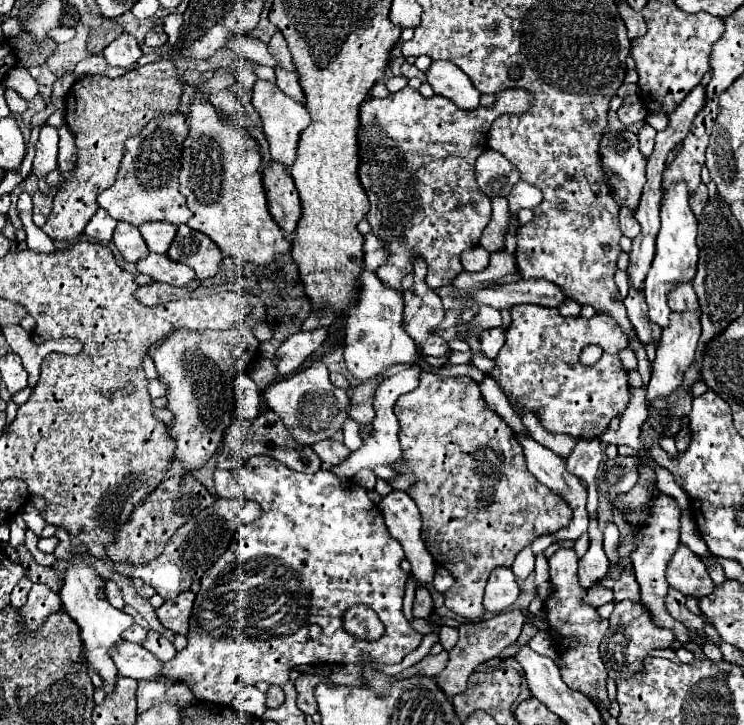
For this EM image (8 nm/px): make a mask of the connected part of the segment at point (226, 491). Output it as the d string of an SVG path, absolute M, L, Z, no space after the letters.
M215 469L213 473L213 481L215 481L215 491L219 497L229 497L229 499L243 499L243 493L237 485L237 479L233 475L233 471L221 471Z

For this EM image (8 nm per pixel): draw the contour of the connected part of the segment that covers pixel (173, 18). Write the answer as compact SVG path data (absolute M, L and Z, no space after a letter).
M167 13L161 17L161 25L163 25L163 31L169 35L169 43L173 43L173 39L177 41L181 23L183 23L183 19L179 13Z

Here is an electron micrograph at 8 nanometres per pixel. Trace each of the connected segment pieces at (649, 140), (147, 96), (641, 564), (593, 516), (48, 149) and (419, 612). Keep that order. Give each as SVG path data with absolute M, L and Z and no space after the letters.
M643 125L639 131L639 151L643 153L643 157L651 157L653 153L653 143L655 143L655 135L657 131L651 125Z
M157 61L139 69L127 71L119 79L89 75L69 89L65 95L65 119L75 133L77 165L71 181L65 181L55 193L53 209L47 223L41 227L53 241L77 239L89 219L97 213L97 195L109 189L119 171L125 153L125 139L139 133L147 121L159 113L175 113L181 97L181 83L173 61Z
M659 493L657 501L653 503L653 517L645 523L645 527L641 531L643 539L639 541L637 549L631 553L631 561L633 561L633 571L635 571L635 577L637 577L637 583L641 587L641 605L645 605L645 609L649 611L655 625L661 625L665 629L673 629L675 637L681 643L685 643L685 641L691 639L691 637L687 637L689 633L687 633L685 625L681 621L673 619L671 613L665 607L667 589L669 589L665 569L667 569L667 563L669 563L671 555L679 547L679 517L681 517L681 513L679 513L677 501L673 497L669 497L669 495Z
M593 487L593 497L589 491L589 501L587 501L587 509L589 509L589 549L587 553L579 559L579 583L583 587L593 585L595 581L599 581L601 577L605 577L607 567L609 567L609 559L603 551L603 525L597 517L597 491Z
M49 123L41 125L39 139L35 143L35 159L33 159L33 173L43 177L57 167L57 129Z
M421 585L417 589L417 595L415 595L415 603L413 603L413 615L423 619L423 617L429 617L433 613L433 599L429 595L429 589L425 585Z

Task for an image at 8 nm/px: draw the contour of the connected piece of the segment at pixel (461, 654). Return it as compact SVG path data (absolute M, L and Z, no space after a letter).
M519 609L515 611L505 611L505 613L499 613L491 619L483 619L483 621L477 621L477 623L463 623L459 625L459 641L457 645L449 651L449 663L447 667L435 677L439 687L445 691L447 697L453 697L461 691L465 691L467 687L467 679L469 675L475 671L475 667L479 663L485 663L493 657L497 657L505 647L513 645L521 633L521 627L525 623L525 617Z

